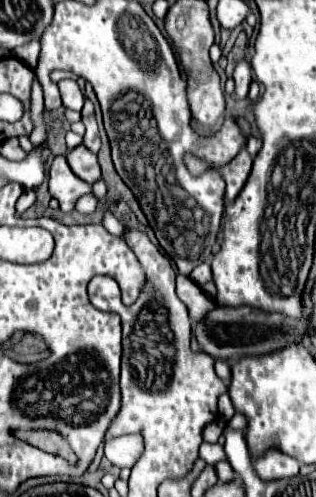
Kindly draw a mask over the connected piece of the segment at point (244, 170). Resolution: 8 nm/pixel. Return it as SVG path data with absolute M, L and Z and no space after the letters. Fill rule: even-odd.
M242 148L241 152L227 164L223 166L221 174L227 182L227 192L225 192L225 202L233 202L235 196L239 194L239 190L243 188L249 172L251 172L251 156L247 154L246 148Z

